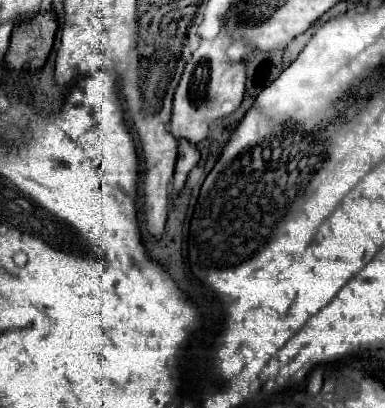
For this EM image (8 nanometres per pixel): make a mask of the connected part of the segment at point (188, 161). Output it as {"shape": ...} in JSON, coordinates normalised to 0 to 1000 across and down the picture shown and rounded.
{"shape":[[[468,341],[462,360],[462,400],[457,400],[457,424],[452,424],[452,468],[468,468],[483,449],[483,429],[494,414],[519,395],[519,370],[504,350]]]}

